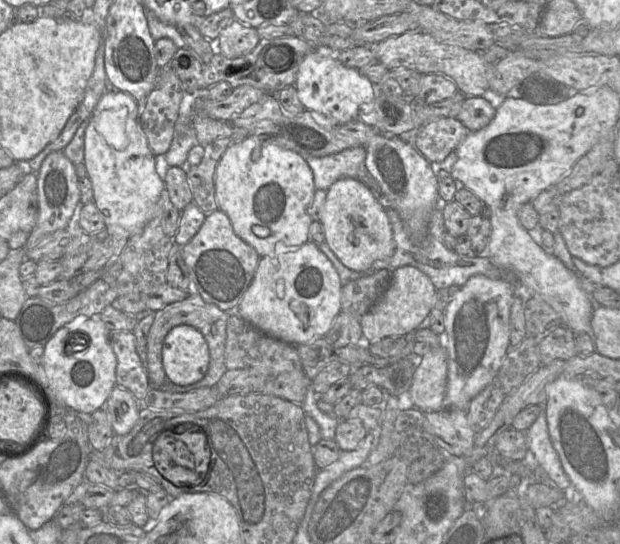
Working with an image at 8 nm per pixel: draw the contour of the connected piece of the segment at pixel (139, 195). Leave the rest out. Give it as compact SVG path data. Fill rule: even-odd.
M105 91L98 100L85 131L84 164L92 182L93 202L104 216L107 227L122 231L126 237L141 233L155 212L155 206L165 188L155 167L155 156L149 148L140 122L137 101L123 91Z

